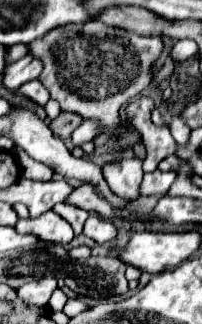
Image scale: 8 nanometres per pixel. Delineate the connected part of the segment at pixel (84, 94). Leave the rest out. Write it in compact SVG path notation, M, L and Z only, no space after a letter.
M102 21L64 25L30 43L30 53L44 61L44 71L38 79L48 87L52 99L56 99L64 111L98 121L102 131L120 131L118 139L124 143L124 147L138 145L142 137L122 121L120 109L144 87L148 87L152 81L150 65L160 51L160 37L140 37L132 31L106 27Z

